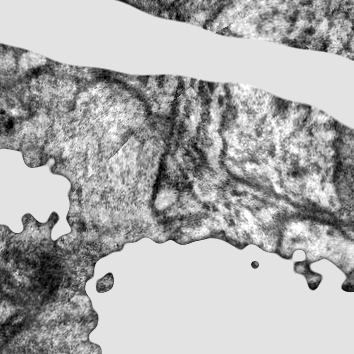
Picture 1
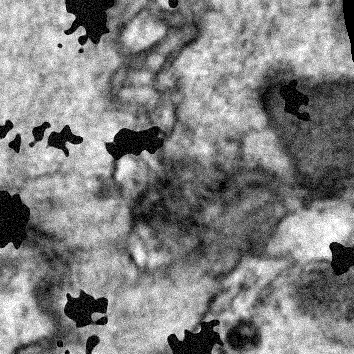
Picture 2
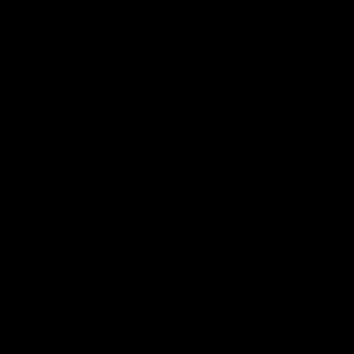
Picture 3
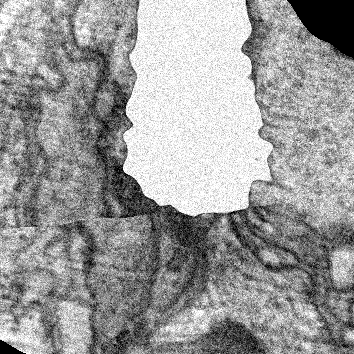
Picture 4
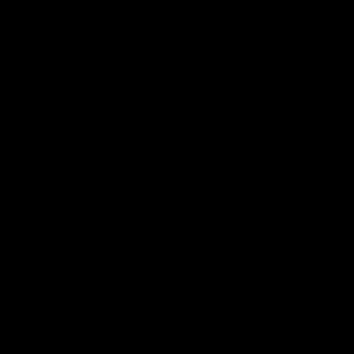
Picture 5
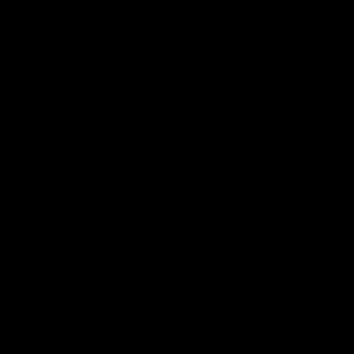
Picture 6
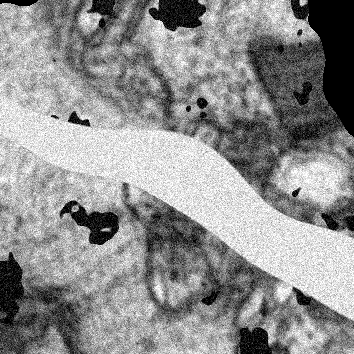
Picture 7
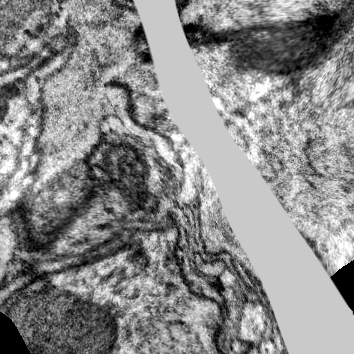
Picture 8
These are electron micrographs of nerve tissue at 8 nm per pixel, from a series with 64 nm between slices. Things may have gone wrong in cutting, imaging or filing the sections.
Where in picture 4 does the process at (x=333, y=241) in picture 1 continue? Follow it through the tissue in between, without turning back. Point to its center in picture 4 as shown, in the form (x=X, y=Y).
(x=73, y=324)

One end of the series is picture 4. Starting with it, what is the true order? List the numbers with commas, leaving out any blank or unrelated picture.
4, 8, 2, 7, 1

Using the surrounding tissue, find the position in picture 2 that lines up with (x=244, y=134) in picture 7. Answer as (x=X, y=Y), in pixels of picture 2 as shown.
(x=236, y=195)

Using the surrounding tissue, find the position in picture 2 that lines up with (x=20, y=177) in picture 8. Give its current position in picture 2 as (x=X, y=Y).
(x=255, y=269)

